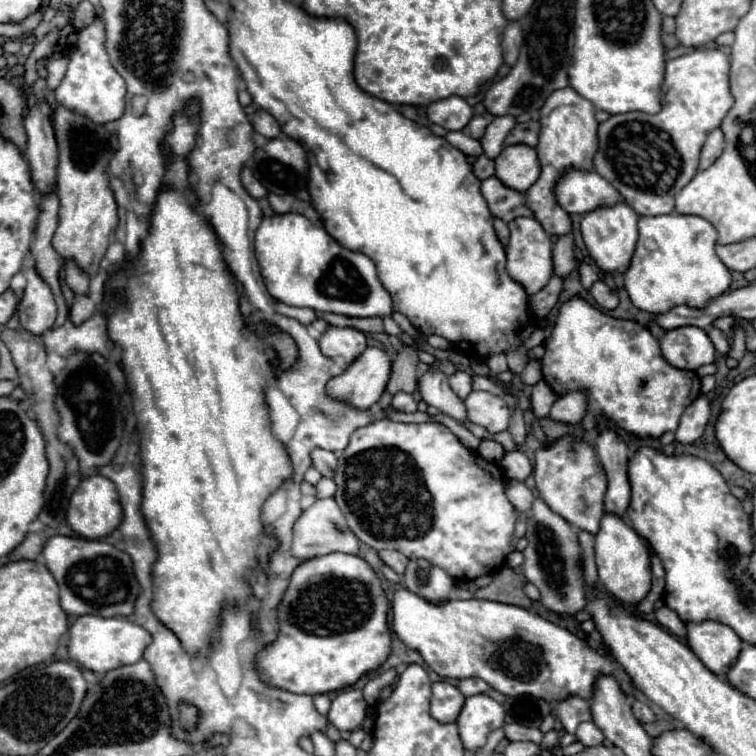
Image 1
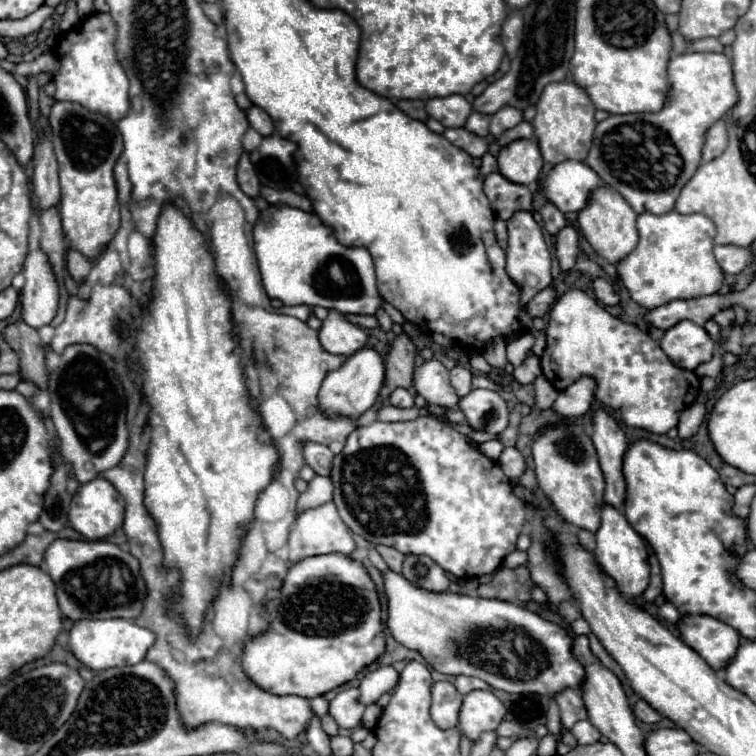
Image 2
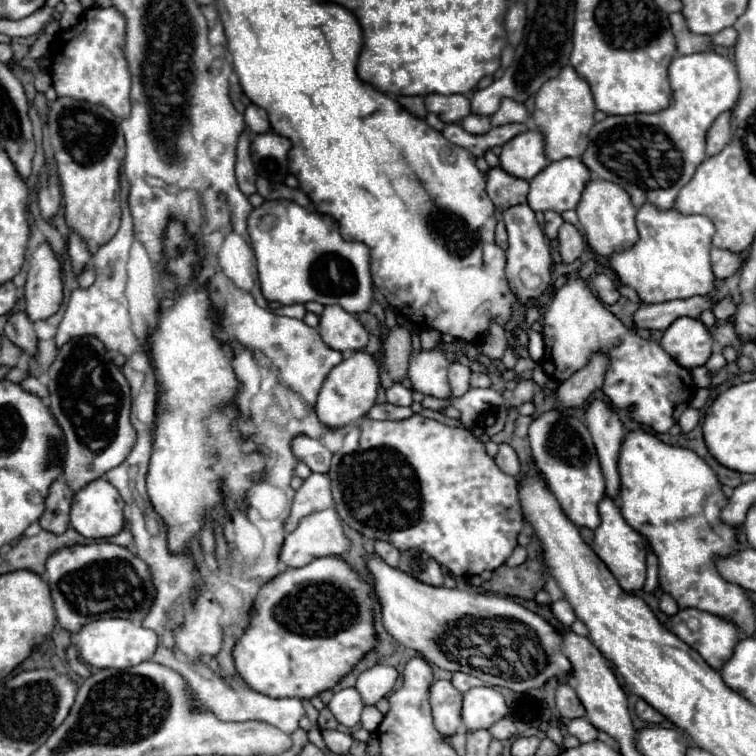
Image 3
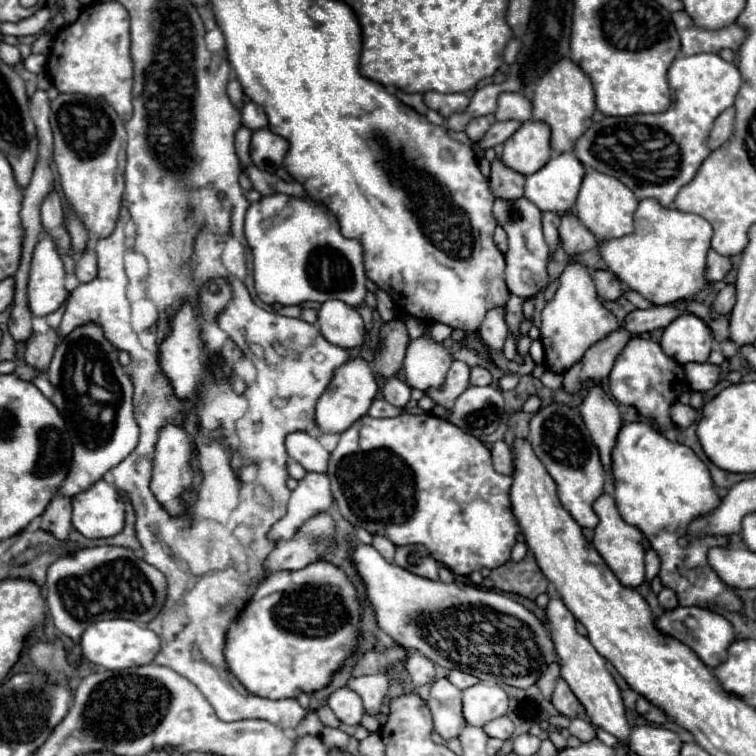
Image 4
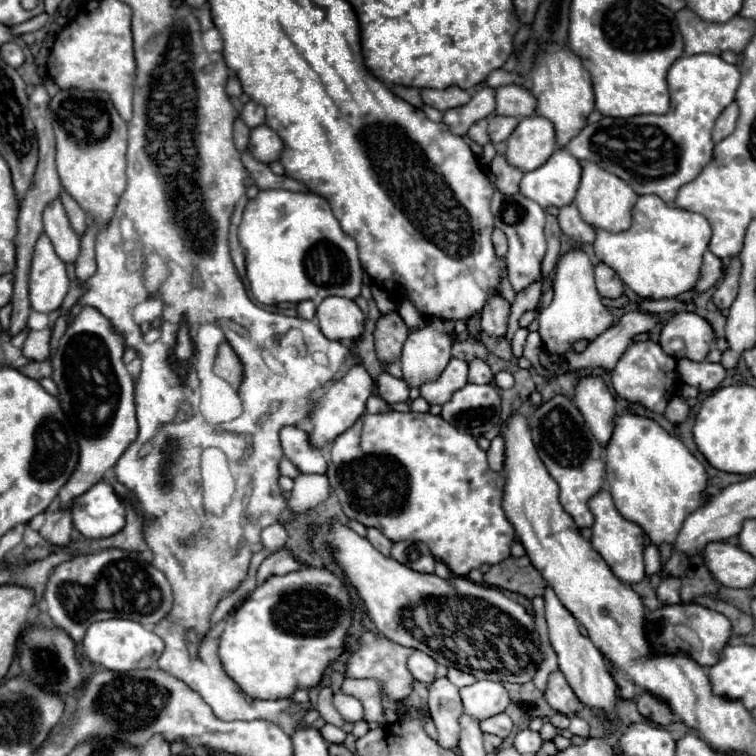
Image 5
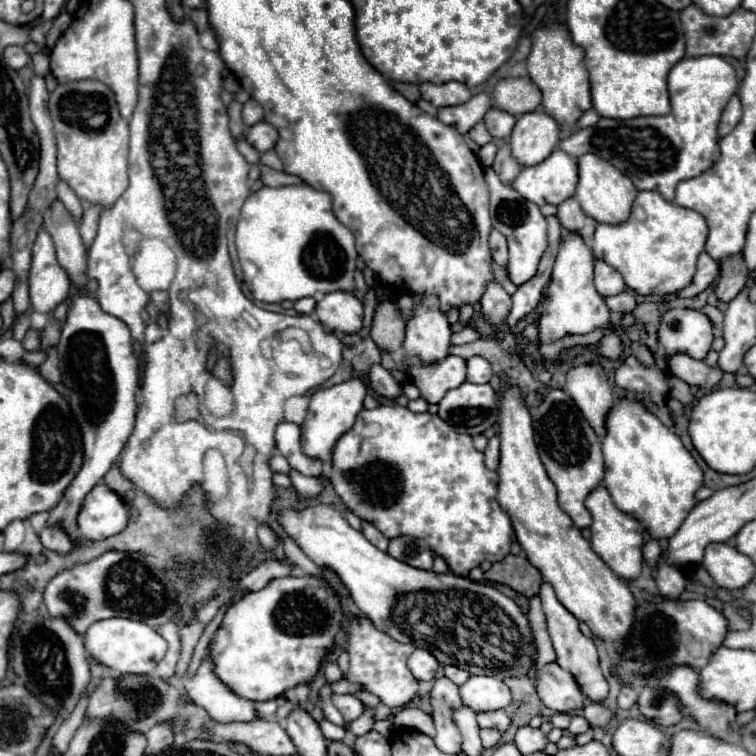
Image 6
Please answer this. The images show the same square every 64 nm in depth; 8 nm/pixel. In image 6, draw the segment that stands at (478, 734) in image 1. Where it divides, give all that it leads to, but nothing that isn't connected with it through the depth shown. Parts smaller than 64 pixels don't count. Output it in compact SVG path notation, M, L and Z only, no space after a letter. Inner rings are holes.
M470 676L470 680L460 686L460 696L474 712L494 712L510 704L508 686L494 676Z

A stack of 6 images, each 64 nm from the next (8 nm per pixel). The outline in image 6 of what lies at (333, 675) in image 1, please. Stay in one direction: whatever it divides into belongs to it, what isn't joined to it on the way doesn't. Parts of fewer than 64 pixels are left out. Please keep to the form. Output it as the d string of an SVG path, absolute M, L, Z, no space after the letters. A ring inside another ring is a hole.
M318 576L274 578L262 590L244 594L228 608L212 642L216 676L238 696L248 700L274 700L284 696L286 690L314 680L326 654L334 650L334 636L340 632L342 622L344 614L340 598L328 580L320 580Z

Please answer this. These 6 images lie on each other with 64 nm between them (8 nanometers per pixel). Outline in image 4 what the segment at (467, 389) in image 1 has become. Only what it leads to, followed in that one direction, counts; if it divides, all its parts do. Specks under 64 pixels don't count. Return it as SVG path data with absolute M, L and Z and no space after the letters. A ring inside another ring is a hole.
M454 360L450 370L448 370L444 388L442 390L430 390L428 396L436 404L450 408L450 406L454 406L454 398L458 398L458 394L462 394L462 390L466 390L466 386L470 386L470 366L460 362L460 360Z

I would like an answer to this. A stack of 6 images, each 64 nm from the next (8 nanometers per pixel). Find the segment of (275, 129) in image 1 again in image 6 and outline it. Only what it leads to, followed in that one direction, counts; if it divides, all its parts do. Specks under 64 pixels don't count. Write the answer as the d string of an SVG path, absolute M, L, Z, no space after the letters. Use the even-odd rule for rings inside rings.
M248 100L248 102L244 104L244 110L242 110L242 120L244 120L246 126L254 126L254 124L262 122L262 120L264 120L264 110L262 110L262 106L260 106L258 102L254 102L254 100Z

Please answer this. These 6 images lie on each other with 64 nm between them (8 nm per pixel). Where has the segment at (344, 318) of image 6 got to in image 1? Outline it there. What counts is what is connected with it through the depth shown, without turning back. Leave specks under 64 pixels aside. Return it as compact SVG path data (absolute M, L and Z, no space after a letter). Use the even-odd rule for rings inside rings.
M330 326L322 334L320 344L322 354L326 354L328 358L344 358L346 364L352 364L368 348L366 336L360 334L360 330L336 328L336 326Z

